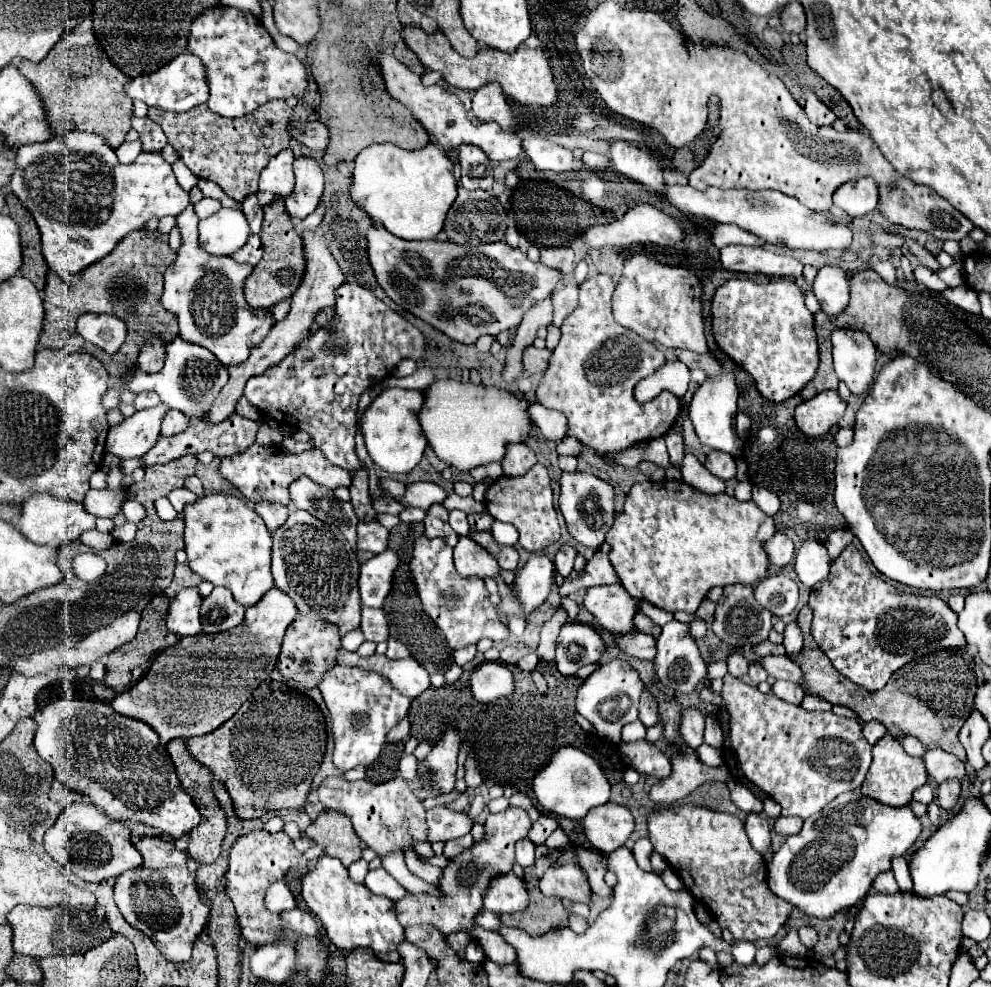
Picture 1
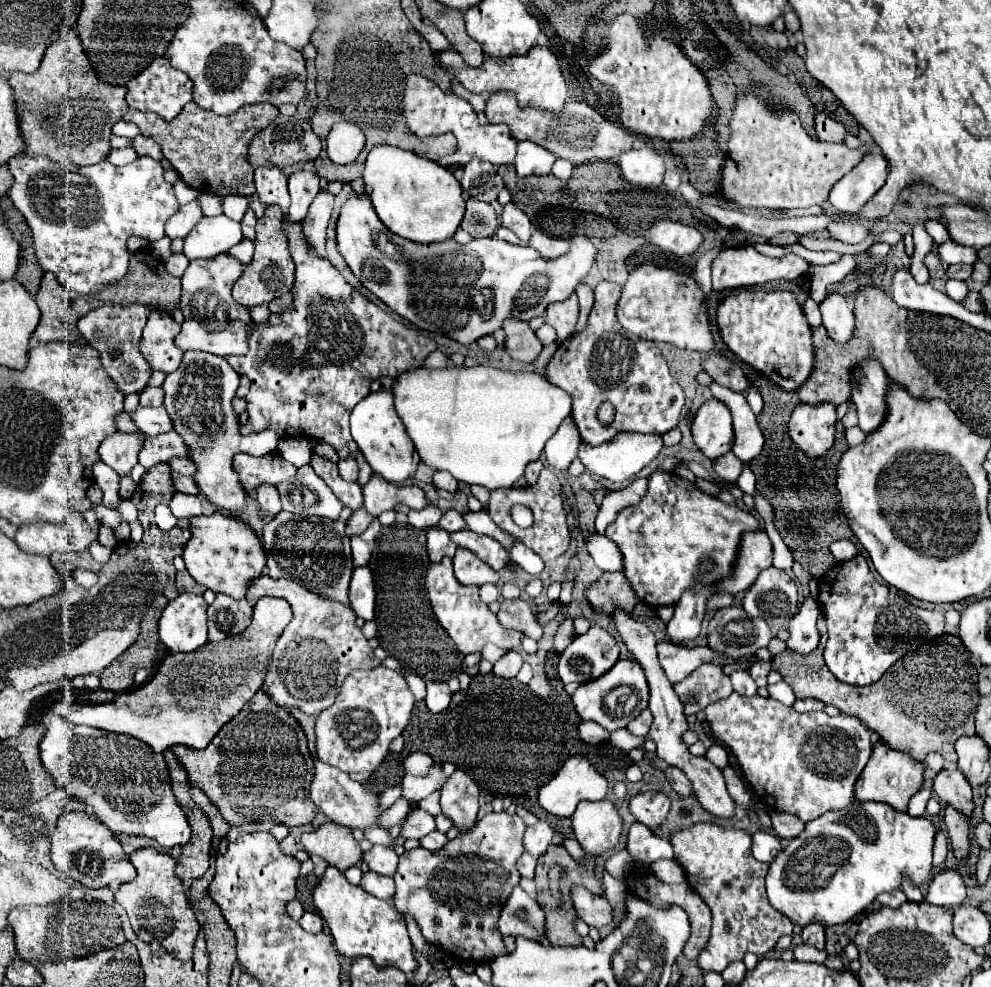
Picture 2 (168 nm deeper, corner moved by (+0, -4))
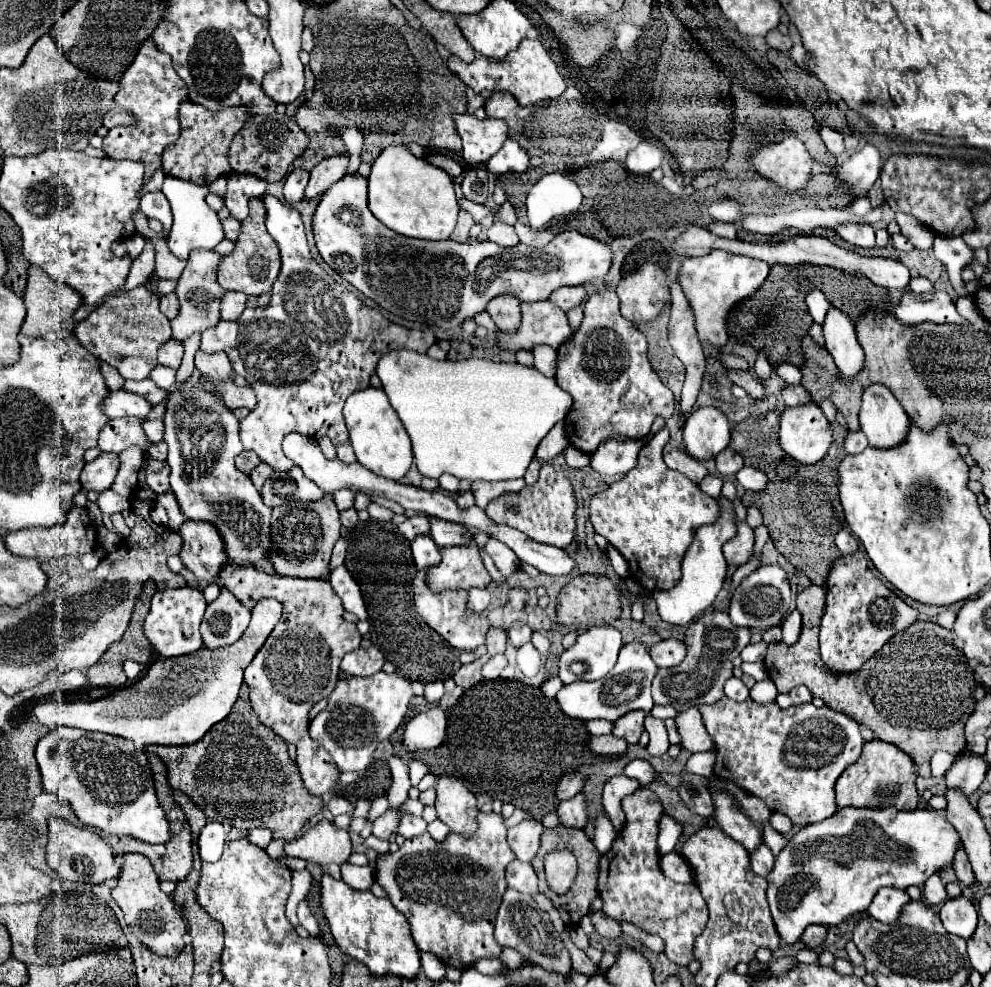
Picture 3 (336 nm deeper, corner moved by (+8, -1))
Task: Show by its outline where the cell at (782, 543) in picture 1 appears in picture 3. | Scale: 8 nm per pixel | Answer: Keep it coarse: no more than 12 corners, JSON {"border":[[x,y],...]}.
{"border":[[736,520],[736,536],[722,550],[730,566],[746,564],[754,554],[754,532]]}

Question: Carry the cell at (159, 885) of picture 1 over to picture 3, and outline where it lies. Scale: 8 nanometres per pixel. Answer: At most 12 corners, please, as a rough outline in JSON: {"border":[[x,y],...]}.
{"border":[[124,854],[112,898],[160,956],[184,948],[186,922],[150,860]]}

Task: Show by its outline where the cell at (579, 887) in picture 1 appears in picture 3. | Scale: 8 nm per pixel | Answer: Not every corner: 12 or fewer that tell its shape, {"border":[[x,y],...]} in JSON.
{"border":[[602,910],[590,912],[598,934],[620,936],[620,924]]}

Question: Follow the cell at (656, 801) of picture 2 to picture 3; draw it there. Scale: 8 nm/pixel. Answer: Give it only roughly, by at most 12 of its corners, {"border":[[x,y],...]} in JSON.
{"border":[[622,798],[600,858],[604,912],[658,934],[688,966],[708,908],[658,866],[660,798]]}

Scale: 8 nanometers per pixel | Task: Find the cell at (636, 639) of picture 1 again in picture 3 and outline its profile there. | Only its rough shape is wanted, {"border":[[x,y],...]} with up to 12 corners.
{"border":[[676,638],[650,648],[658,668],[674,668],[686,658],[686,644]]}

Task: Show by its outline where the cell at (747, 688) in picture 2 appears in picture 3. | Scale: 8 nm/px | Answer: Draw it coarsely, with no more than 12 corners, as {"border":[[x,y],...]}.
{"border":[[736,676],[726,680],[728,698],[742,702],[748,698],[748,688]]}

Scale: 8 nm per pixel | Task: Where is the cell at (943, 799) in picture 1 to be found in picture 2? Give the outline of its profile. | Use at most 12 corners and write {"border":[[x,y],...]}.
{"border":[[952,805],[944,809],[946,831],[954,857],[970,855],[968,821]]}

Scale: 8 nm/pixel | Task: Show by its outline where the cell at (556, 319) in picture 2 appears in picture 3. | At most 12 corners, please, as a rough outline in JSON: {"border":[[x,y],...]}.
{"border":[[584,286],[560,288],[548,300],[566,312],[586,298]]}

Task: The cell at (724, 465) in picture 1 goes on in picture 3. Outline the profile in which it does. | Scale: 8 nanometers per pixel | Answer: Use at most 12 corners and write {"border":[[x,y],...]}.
{"border":[[730,450],[714,458],[722,476],[734,476],[744,466],[742,456]]}

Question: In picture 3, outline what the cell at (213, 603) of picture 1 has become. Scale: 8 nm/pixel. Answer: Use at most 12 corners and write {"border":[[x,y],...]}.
{"border":[[220,588],[202,618],[206,648],[236,642],[250,610]]}

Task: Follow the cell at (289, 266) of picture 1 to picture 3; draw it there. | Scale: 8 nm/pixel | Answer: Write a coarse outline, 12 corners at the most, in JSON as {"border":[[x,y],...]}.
{"border":[[250,200],[236,250],[218,266],[224,290],[260,296],[280,274],[266,208]]}

